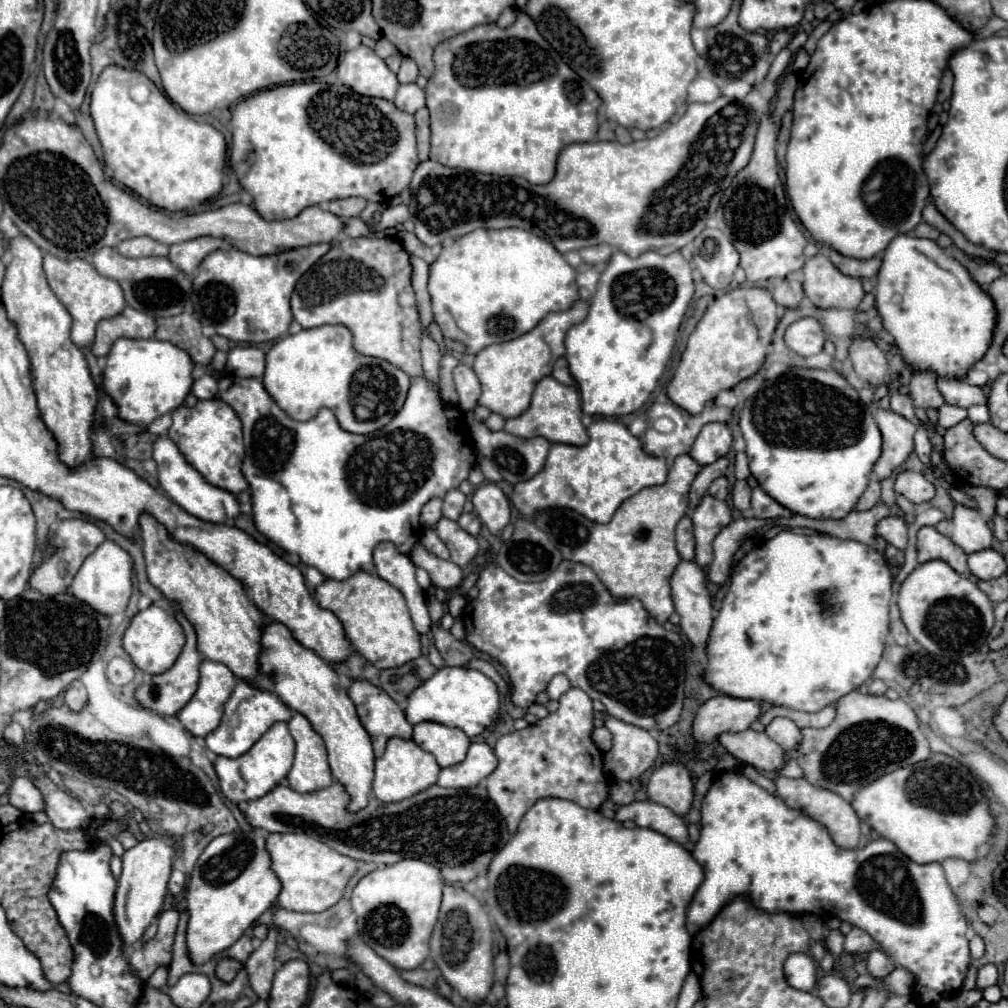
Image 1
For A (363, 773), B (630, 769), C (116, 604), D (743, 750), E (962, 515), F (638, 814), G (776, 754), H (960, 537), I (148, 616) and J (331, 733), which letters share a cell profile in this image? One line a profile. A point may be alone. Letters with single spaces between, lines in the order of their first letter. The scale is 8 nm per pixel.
A J
B
C
D G
E H
F
I

